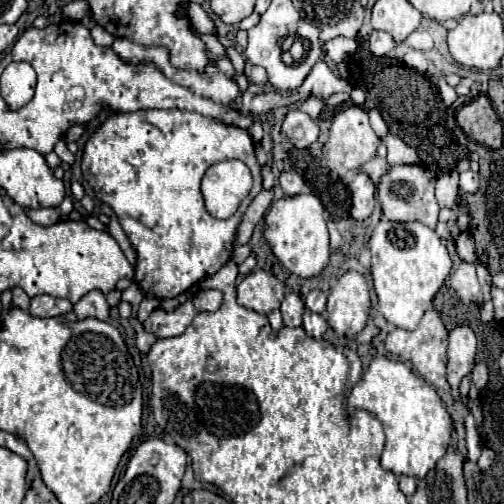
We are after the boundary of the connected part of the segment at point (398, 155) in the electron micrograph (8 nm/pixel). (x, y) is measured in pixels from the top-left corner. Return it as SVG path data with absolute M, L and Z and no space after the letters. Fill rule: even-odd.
M386 136L384 140L381 140L386 144L388 148L388 164L390 166L396 166L396 164L420 164L420 156L418 156L418 150L414 146L408 146L400 136Z

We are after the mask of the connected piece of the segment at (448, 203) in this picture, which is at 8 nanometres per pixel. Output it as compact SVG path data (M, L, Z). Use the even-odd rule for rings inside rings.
M452 170L436 180L436 198L442 208L456 208L458 196L458 172Z

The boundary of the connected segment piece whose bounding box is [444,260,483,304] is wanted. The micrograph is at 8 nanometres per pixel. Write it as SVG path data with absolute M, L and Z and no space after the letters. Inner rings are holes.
M460 260L460 266L456 268L454 274L450 274L446 278L444 285L454 289L460 301L464 304L483 303L482 290L480 290L478 278L476 278L476 268L470 262Z

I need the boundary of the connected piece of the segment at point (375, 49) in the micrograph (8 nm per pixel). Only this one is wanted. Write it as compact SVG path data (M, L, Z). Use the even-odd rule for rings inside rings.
M372 30L368 36L368 48L376 56L386 56L392 48L396 48L396 42L392 40L392 36L388 36L388 32Z

